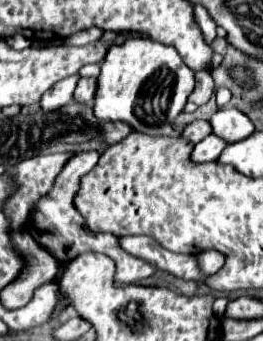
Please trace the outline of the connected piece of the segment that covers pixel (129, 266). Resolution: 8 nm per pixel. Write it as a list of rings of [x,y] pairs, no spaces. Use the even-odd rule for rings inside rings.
[[[78,152],[76,156],[72,156],[72,162],[68,162],[68,166],[64,166],[64,170],[58,174],[50,194],[44,196],[36,204],[36,208],[32,210],[30,222],[26,224],[26,230],[58,262],[68,262],[68,260],[76,258],[76,254],[82,254],[82,252],[102,252],[102,254],[110,256],[116,262],[116,276],[114,276],[114,280],[118,284],[132,284],[132,282],[138,282],[142,278],[152,276],[156,272],[156,266],[146,262],[146,260],[142,260],[142,258],[136,258],[136,256],[128,254],[126,250],[122,250],[120,248],[120,236],[106,234],[106,232],[96,232],[94,234],[86,226],[86,220],[82,218],[82,214],[74,206],[74,196],[76,196],[76,192],[80,188],[80,178],[84,174],[88,174],[96,166],[98,158],[100,158],[98,152]]]

